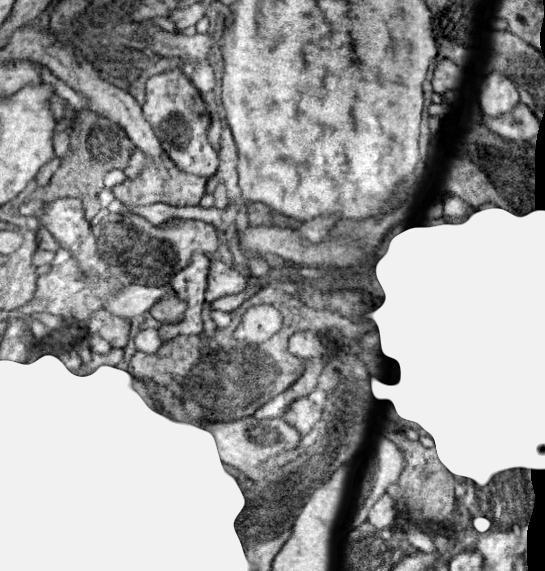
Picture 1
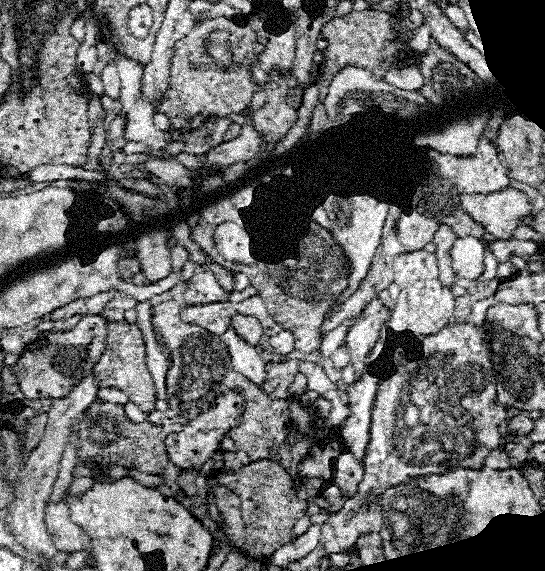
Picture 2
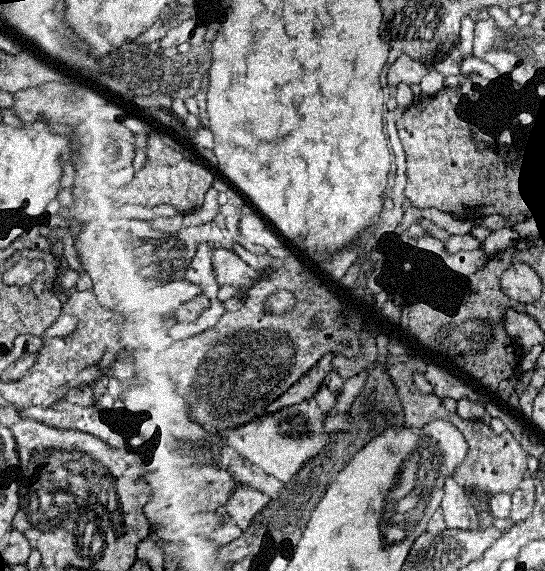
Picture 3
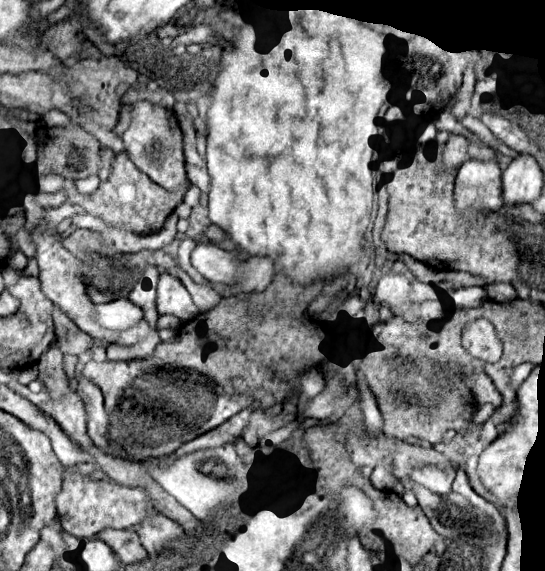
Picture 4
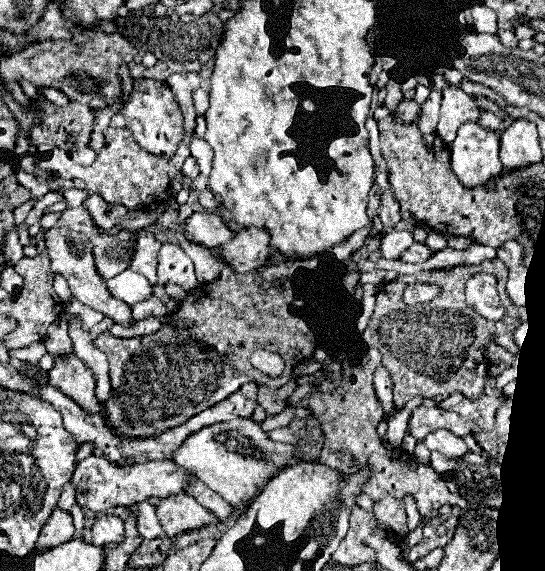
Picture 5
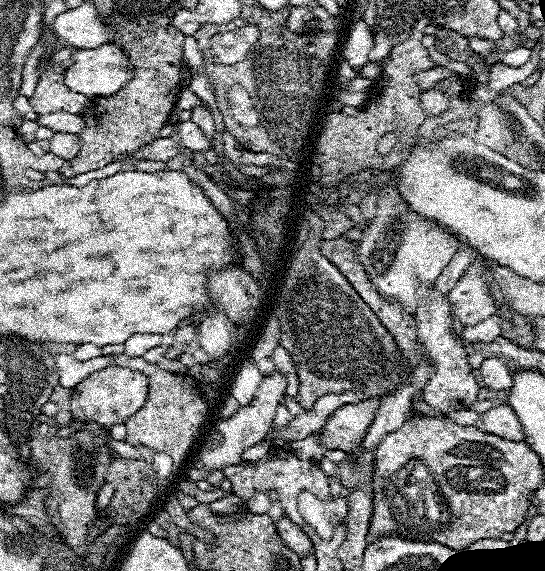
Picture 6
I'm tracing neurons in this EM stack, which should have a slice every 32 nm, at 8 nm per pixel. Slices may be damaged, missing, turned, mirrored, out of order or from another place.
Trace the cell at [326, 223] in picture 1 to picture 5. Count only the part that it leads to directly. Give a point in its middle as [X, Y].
[250, 250]

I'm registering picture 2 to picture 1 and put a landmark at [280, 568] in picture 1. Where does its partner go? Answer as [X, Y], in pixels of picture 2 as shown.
[461, 145]

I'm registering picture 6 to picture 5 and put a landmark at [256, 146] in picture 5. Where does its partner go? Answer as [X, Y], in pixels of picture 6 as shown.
[122, 291]

